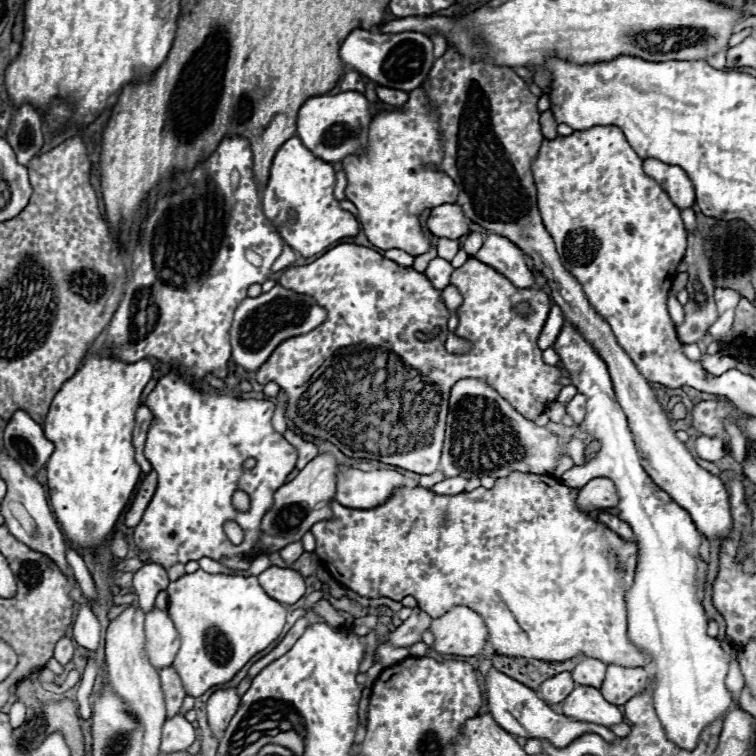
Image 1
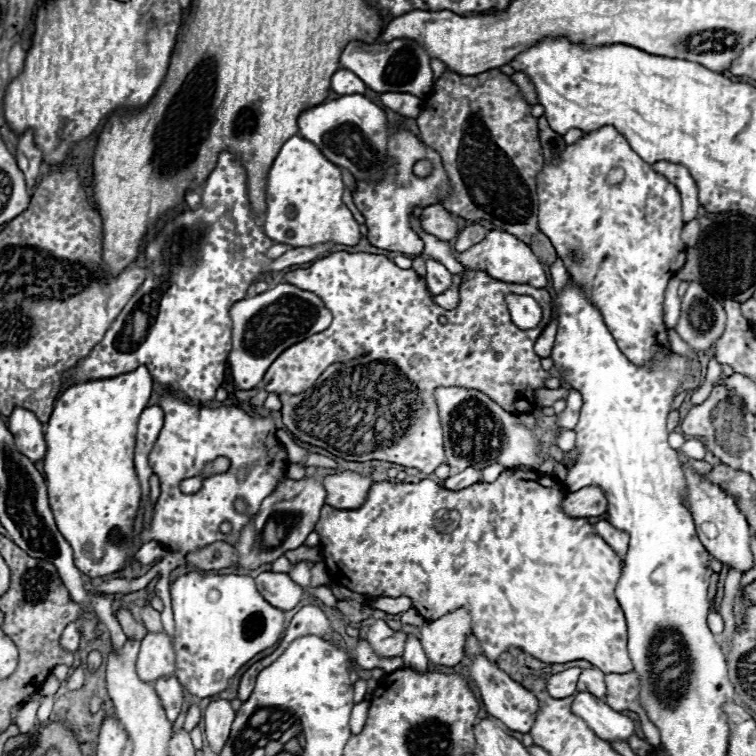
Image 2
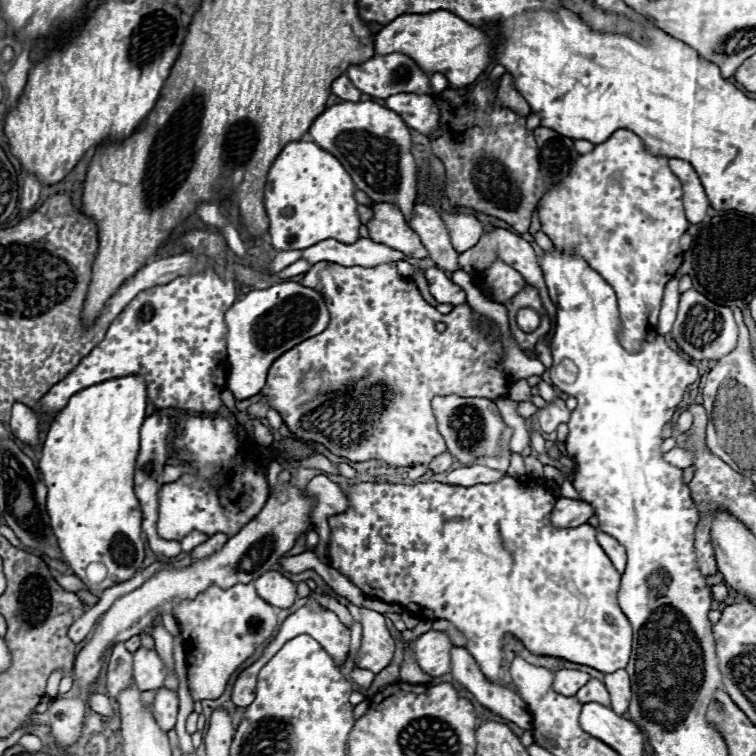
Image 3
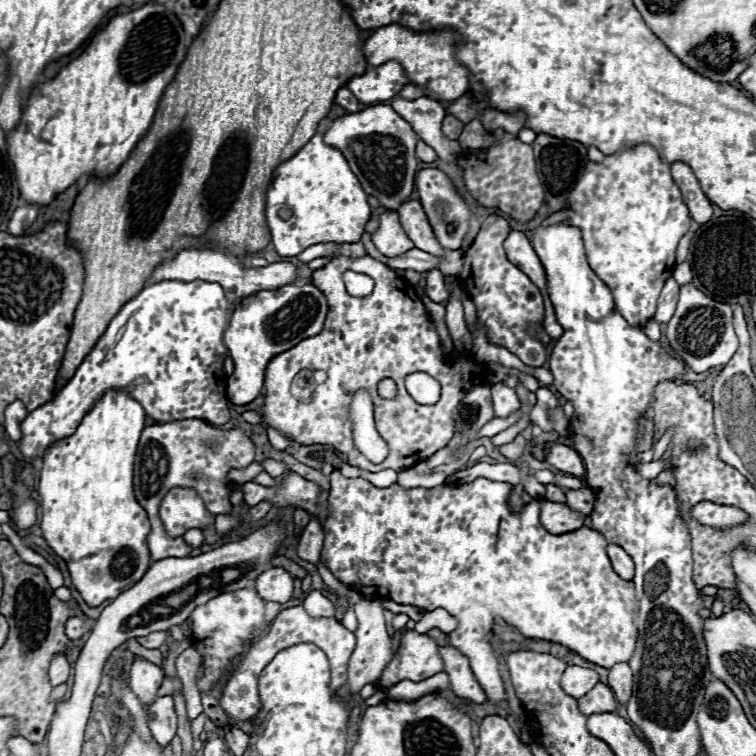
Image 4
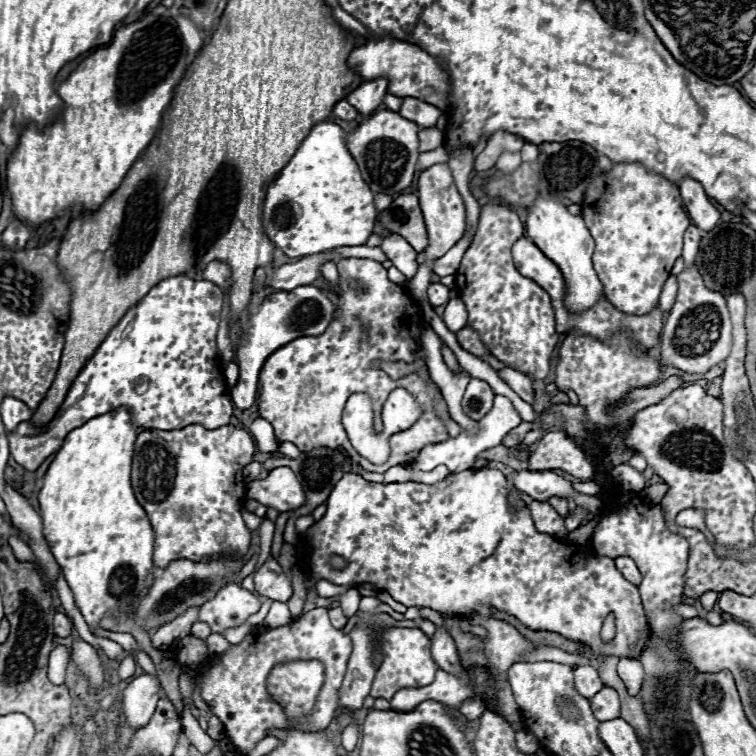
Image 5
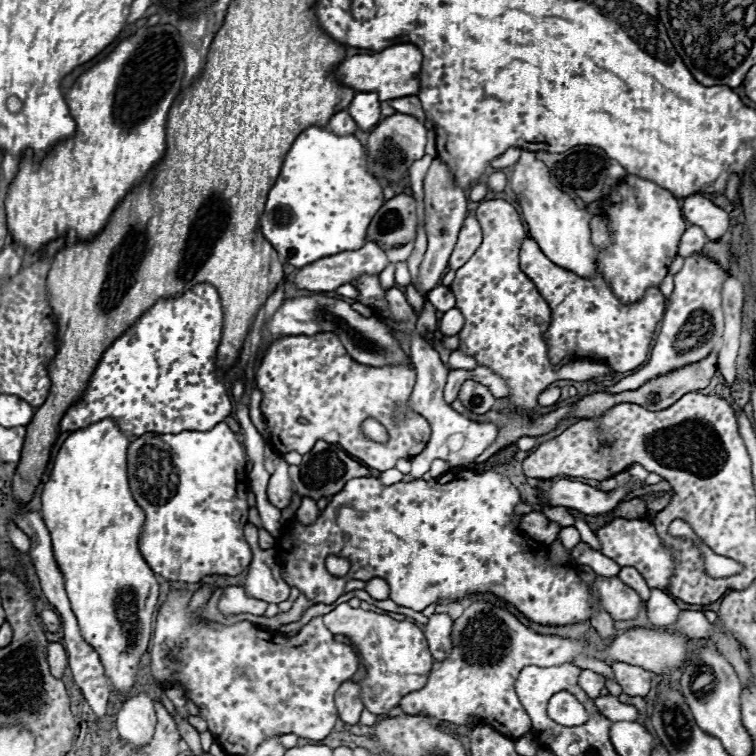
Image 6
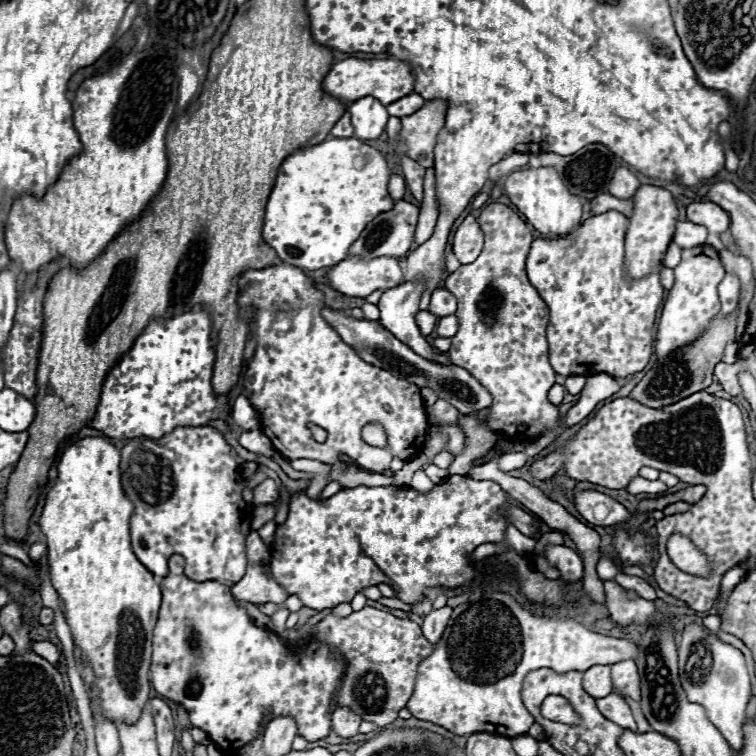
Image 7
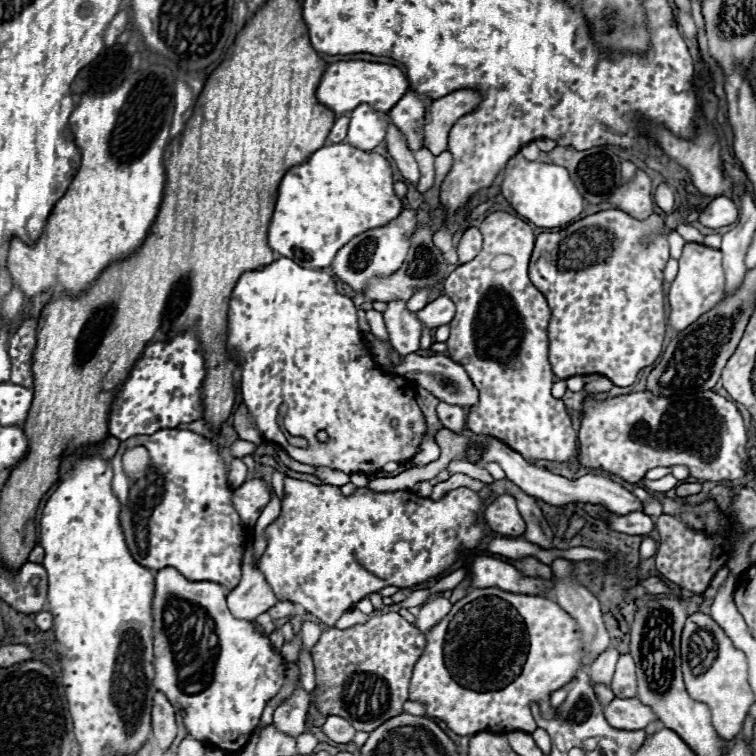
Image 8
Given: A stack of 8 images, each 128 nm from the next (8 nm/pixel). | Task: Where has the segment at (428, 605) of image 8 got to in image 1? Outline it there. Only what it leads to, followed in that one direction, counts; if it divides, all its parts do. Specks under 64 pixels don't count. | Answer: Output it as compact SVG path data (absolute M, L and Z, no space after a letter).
M490 668L486 674L486 700L488 700L488 710L490 710L492 718L506 732L522 736L522 738L546 738L558 748L568 746L574 738L578 738L584 732L596 732L608 742L614 742L618 738L612 730L604 728L604 726L590 724L590 722L578 722L564 714L556 714L542 698L538 698L538 694L534 690L530 690L528 686L520 684L518 680L506 676L504 672L500 672L496 668Z

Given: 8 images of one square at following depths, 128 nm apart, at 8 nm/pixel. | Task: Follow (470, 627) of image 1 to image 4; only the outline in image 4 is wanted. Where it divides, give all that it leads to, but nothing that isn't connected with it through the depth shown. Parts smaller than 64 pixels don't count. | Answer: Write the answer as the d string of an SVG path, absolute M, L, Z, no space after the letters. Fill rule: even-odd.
M408 630L402 636L400 648L396 650L390 664L384 668L376 686L382 690L388 690L400 680L420 682L442 670L444 670L444 662L438 656L438 644L426 634ZM398 652L400 652L400 660L398 660Z

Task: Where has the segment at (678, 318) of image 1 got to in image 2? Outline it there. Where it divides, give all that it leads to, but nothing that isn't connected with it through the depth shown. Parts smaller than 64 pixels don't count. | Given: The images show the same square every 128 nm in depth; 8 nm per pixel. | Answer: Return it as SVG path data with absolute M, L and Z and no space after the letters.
M672 278L668 284L668 290L666 290L666 300L664 300L664 324L666 324L666 328L674 328L678 322L678 316L680 316L680 298L676 294L678 284L680 284L680 280Z

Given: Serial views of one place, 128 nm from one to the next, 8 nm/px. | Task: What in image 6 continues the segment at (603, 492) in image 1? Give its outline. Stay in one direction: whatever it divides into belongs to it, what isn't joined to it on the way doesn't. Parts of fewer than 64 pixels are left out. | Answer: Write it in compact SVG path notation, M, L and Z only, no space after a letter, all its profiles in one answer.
M530 512L530 514L522 516L520 530L524 534L528 534L532 540L538 540L542 544L552 544L558 538L560 526L546 520L546 516L542 512Z

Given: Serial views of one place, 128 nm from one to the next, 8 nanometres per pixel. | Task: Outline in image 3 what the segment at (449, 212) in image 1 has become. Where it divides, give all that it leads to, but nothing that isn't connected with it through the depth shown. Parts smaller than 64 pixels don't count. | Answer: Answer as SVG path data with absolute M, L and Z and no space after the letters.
M416 204L408 224L420 236L420 240L428 252L428 258L432 258L438 268L442 268L446 272L456 272L460 268L458 252L450 246L448 230L446 230L444 222L440 220L440 214L434 206Z

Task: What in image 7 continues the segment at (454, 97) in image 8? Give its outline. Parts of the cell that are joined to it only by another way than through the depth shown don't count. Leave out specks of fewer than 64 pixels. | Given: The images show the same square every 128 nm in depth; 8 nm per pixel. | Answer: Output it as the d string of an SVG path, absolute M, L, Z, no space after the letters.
M428 100L418 112L402 118L402 138L408 144L408 152L400 154L394 148L390 150L396 156L408 156L420 166L430 168L434 164L434 146L444 126L444 116L448 110L446 100Z

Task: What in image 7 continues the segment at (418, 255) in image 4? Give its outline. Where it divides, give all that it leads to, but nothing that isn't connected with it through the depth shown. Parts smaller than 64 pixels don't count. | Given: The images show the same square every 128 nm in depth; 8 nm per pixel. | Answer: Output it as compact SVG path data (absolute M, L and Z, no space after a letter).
M466 216L466 220L458 226L454 234L454 254L462 264L470 264L482 252L482 230L474 216Z

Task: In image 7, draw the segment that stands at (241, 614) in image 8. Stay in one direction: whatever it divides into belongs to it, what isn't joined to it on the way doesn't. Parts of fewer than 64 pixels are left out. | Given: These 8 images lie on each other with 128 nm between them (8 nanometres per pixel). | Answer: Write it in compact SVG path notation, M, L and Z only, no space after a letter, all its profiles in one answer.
M252 530L246 538L246 554L248 554L248 570L244 578L232 586L232 596L238 602L248 604L268 604L268 602L282 604L288 598L288 594L270 576L266 566L270 550L264 546L256 530Z

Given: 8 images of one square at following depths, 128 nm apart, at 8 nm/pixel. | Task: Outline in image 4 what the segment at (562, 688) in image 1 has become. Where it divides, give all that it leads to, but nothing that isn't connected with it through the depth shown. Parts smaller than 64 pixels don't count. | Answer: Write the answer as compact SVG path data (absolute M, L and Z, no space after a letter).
M568 666L562 676L562 688L566 694L580 698L584 692L590 692L598 684L598 674L590 668L582 666Z

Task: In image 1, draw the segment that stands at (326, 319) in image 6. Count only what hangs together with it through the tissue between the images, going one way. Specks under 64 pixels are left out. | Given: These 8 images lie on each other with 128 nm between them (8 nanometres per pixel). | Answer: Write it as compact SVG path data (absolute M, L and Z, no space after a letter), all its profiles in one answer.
M276 284L270 292L260 294L258 298L246 298L238 304L230 328L232 360L246 372L256 372L278 344L292 336L300 336L304 332L310 332L312 328L318 328L324 320L326 312L316 304L316 300L312 300L312 296L304 296Z

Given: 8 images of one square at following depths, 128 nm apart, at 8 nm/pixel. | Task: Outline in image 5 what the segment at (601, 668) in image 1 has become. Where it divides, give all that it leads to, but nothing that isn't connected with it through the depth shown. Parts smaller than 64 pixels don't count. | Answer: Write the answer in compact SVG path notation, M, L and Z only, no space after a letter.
M602 688L596 696L590 698L594 716L598 720L616 720L620 718L620 700L614 688Z

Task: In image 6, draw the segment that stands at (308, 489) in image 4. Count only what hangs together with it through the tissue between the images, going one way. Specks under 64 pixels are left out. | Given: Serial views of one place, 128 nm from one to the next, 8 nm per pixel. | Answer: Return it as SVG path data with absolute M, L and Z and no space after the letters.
M280 460L276 464L276 472L270 476L268 500L276 508L286 508L290 504L290 496L292 496L292 480L288 476L288 464L284 460Z

